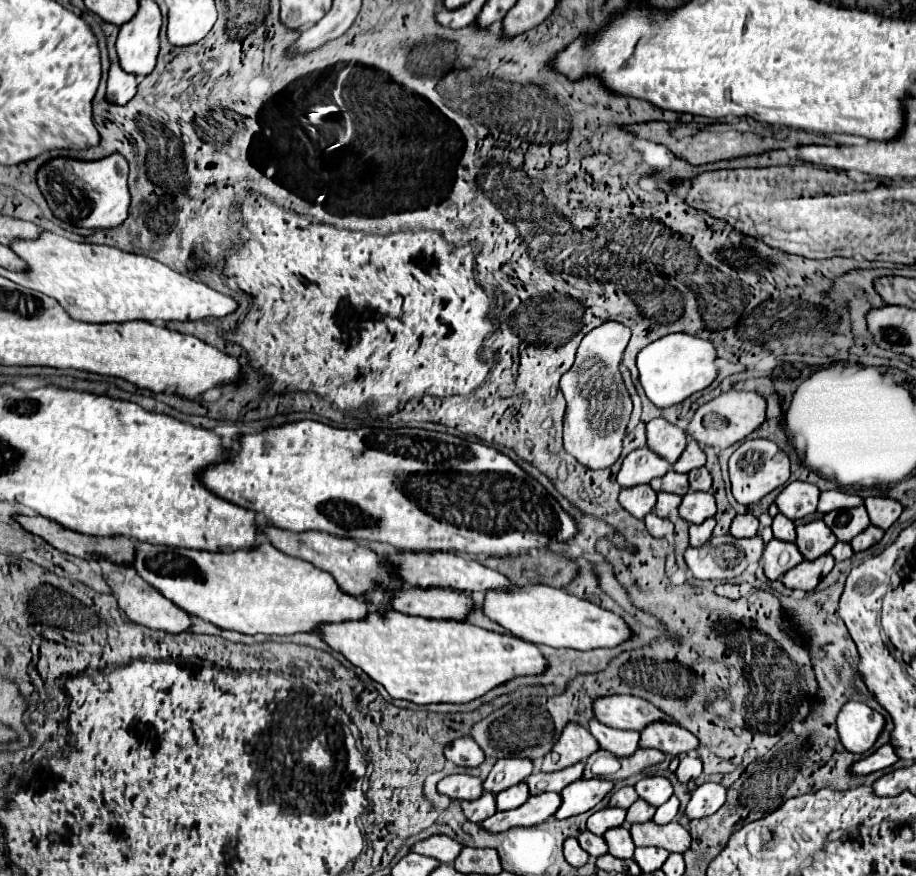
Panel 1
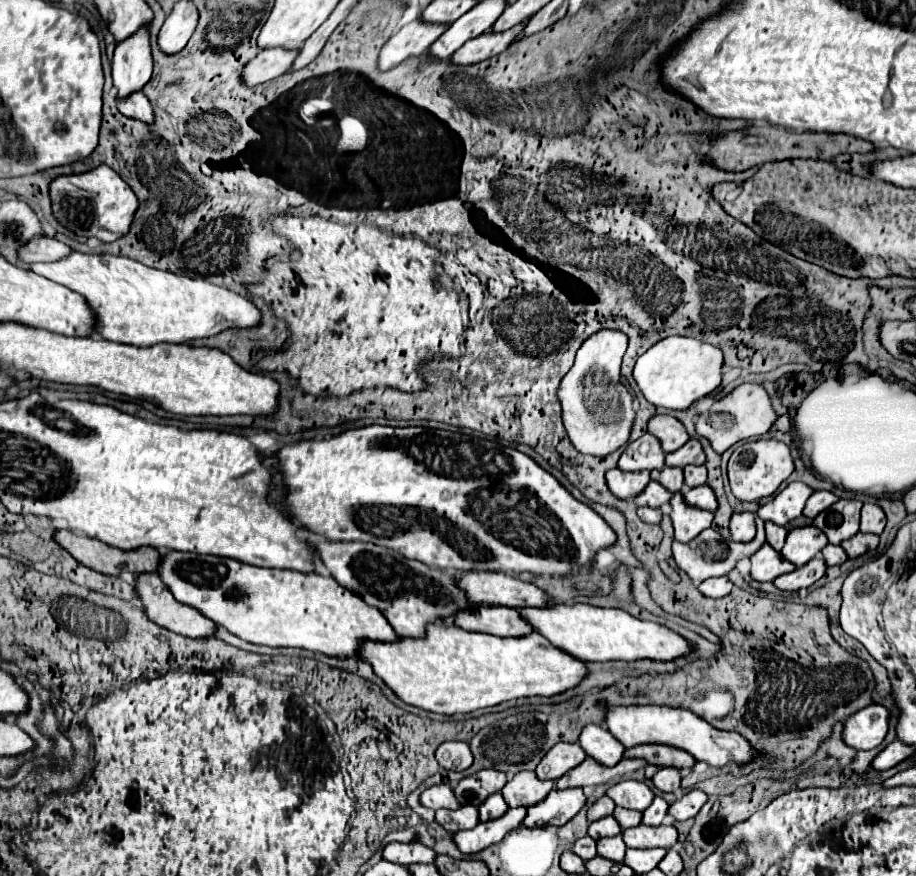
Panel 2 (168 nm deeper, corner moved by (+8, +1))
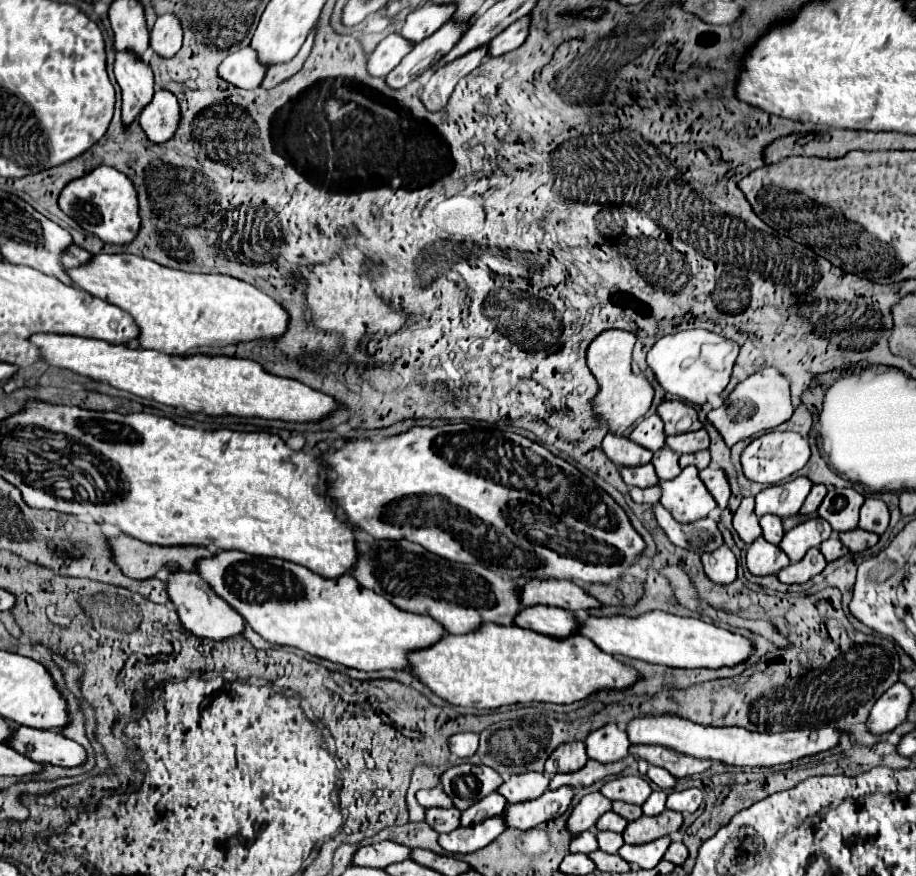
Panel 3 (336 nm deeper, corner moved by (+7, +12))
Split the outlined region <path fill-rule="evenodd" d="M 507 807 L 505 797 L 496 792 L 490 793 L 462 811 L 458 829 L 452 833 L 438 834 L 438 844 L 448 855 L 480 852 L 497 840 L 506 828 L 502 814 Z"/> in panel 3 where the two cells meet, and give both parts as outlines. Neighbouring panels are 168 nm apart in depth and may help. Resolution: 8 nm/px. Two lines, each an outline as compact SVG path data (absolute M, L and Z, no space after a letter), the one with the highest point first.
M493 792L475 805L464 809L460 817L460 827L468 828L471 825L482 823L492 817L502 816L503 811L508 807L505 797Z
M502 816L492 817L468 828L459 827L452 833L438 834L438 844L448 855L480 852L489 843L497 840L505 828Z

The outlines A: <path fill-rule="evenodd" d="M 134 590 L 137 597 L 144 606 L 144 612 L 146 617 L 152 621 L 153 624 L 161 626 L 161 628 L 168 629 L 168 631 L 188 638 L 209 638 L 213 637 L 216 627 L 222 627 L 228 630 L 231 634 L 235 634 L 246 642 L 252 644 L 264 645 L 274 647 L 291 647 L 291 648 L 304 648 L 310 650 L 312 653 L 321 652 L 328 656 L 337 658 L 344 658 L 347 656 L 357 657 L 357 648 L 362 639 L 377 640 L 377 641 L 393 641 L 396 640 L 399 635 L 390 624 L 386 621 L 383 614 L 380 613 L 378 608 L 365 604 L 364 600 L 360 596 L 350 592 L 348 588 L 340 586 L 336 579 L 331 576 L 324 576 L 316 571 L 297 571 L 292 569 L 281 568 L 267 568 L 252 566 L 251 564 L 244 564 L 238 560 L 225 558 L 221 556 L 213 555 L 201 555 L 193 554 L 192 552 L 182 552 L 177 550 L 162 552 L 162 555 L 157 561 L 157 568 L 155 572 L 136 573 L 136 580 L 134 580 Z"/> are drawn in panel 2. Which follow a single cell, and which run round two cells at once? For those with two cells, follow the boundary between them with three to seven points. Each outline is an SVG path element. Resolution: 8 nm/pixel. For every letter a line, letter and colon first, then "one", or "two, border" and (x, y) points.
A: two, border (155, 572), (164, 586), (178, 601), (194, 607), (217, 626)

